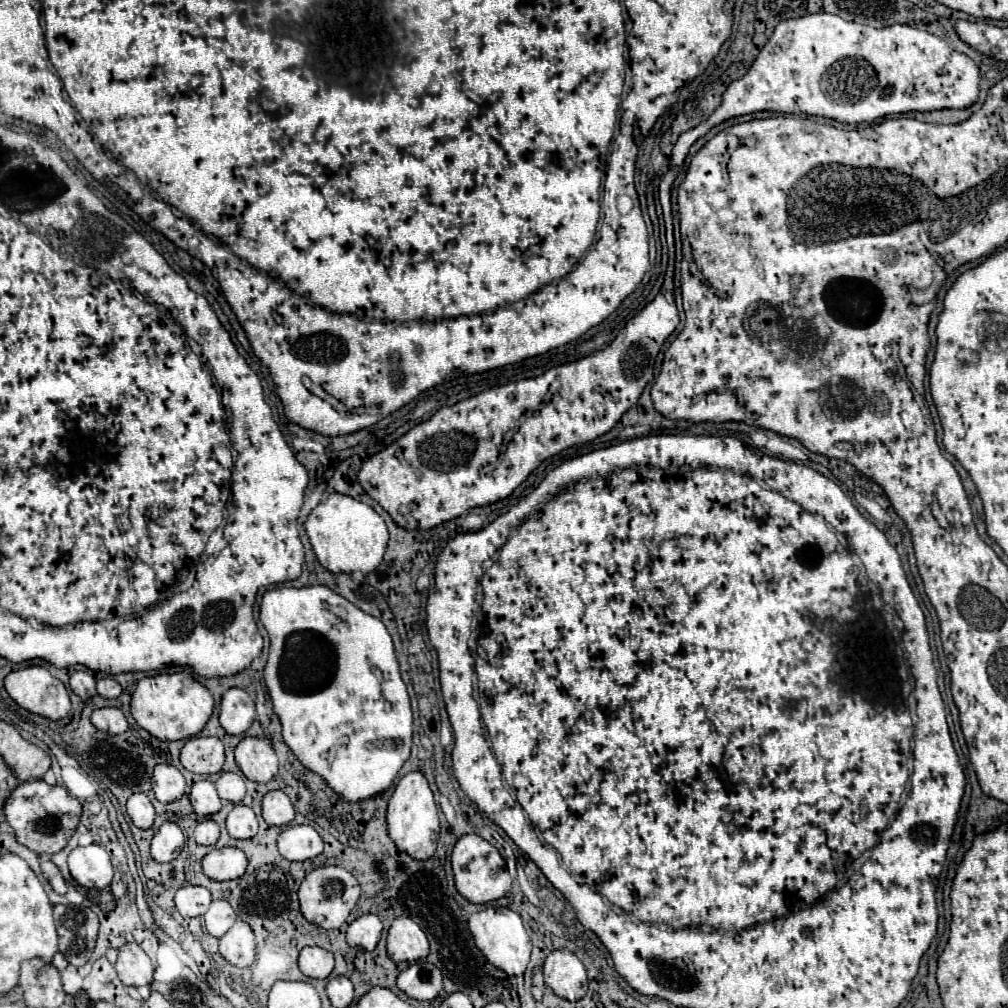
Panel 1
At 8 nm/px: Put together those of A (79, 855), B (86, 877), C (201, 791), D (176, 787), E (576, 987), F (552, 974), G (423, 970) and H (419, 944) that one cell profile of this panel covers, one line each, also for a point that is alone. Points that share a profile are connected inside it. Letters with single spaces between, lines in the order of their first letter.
A B
C
D
E F
G
H

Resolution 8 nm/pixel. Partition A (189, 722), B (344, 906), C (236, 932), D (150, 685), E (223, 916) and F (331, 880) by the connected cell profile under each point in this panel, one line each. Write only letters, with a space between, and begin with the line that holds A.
A D
B F
C
E

